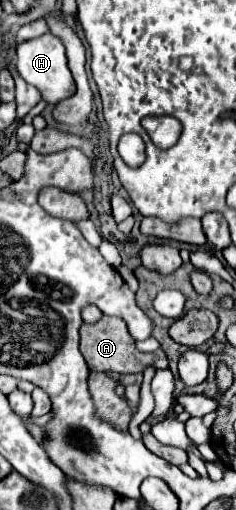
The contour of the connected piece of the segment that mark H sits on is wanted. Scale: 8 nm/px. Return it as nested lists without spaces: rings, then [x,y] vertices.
[[[51,32],[39,36],[39,38],[33,38],[33,40],[25,40],[21,44],[17,44],[17,72],[21,74],[21,78],[35,86],[43,100],[47,104],[59,104],[61,100],[73,96],[75,92],[75,80],[69,72],[69,66],[67,66],[67,56],[65,56],[65,46],[61,44],[61,40],[57,36],[53,36]]]

